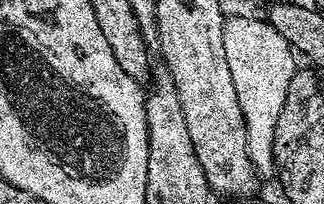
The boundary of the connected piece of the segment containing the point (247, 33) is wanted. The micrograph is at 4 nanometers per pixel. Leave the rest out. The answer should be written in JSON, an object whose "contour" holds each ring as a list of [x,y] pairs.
{"contour":[[[230,16],[225,22],[223,39],[227,47],[227,67],[231,67],[231,83],[235,83],[235,95],[239,95],[239,107],[247,127],[247,155],[262,178],[272,178],[275,123],[279,123],[287,87],[291,87],[291,79],[299,68],[298,58],[287,39],[260,16]]]}

